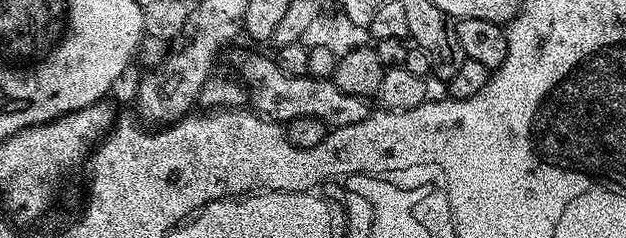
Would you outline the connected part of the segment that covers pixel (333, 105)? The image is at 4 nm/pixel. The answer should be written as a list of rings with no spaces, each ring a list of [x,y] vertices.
[[[250,56],[242,64],[240,79],[246,85],[248,104],[259,116],[275,122],[289,122],[296,118],[316,118],[326,125],[327,129],[333,130],[344,126],[356,126],[356,122],[364,122],[372,111],[371,101],[365,96],[345,93],[339,86],[334,84],[333,79],[320,76],[289,76],[280,70],[277,59],[266,56]]]

